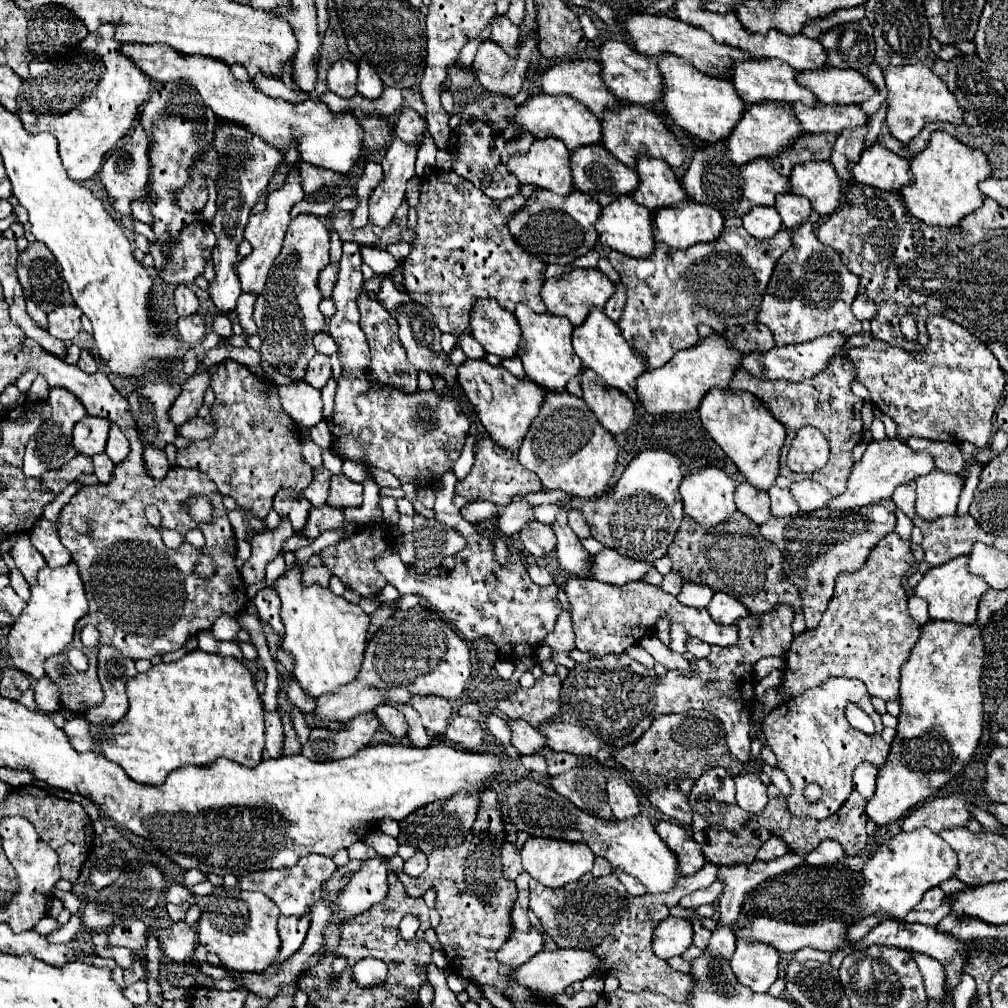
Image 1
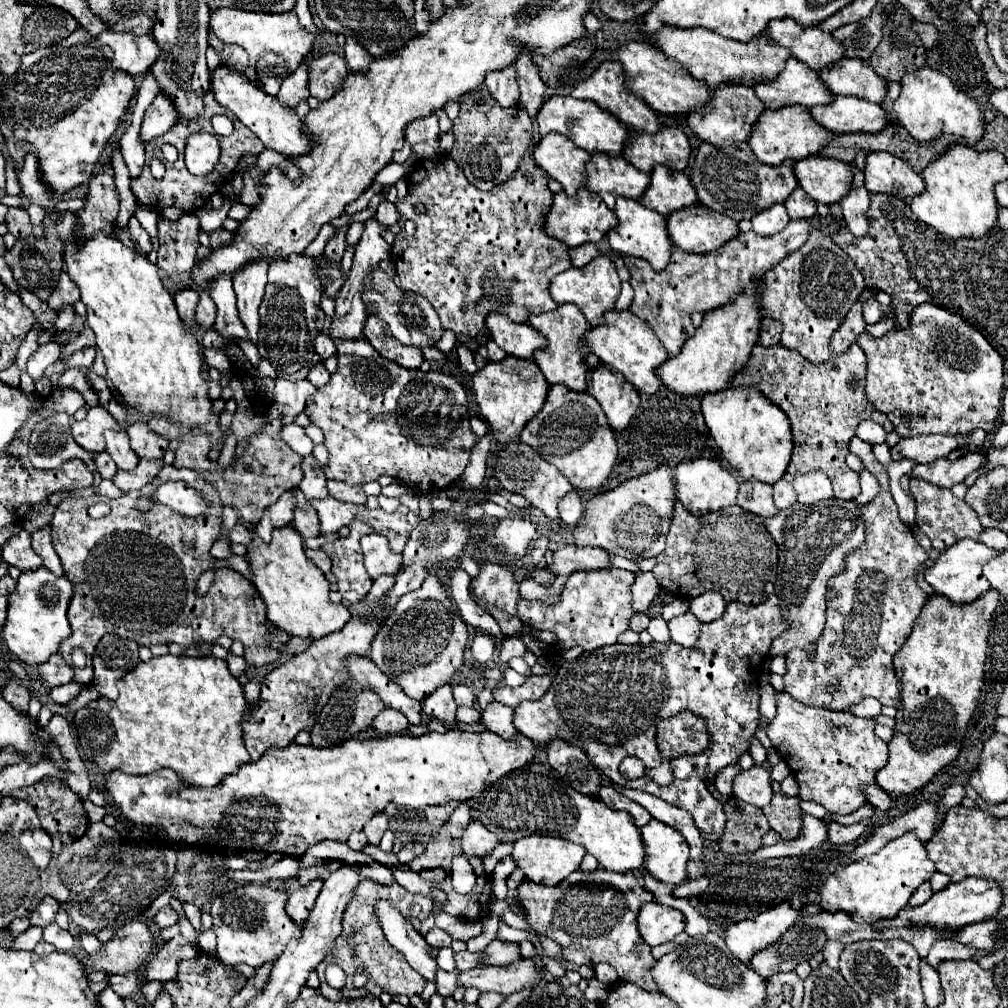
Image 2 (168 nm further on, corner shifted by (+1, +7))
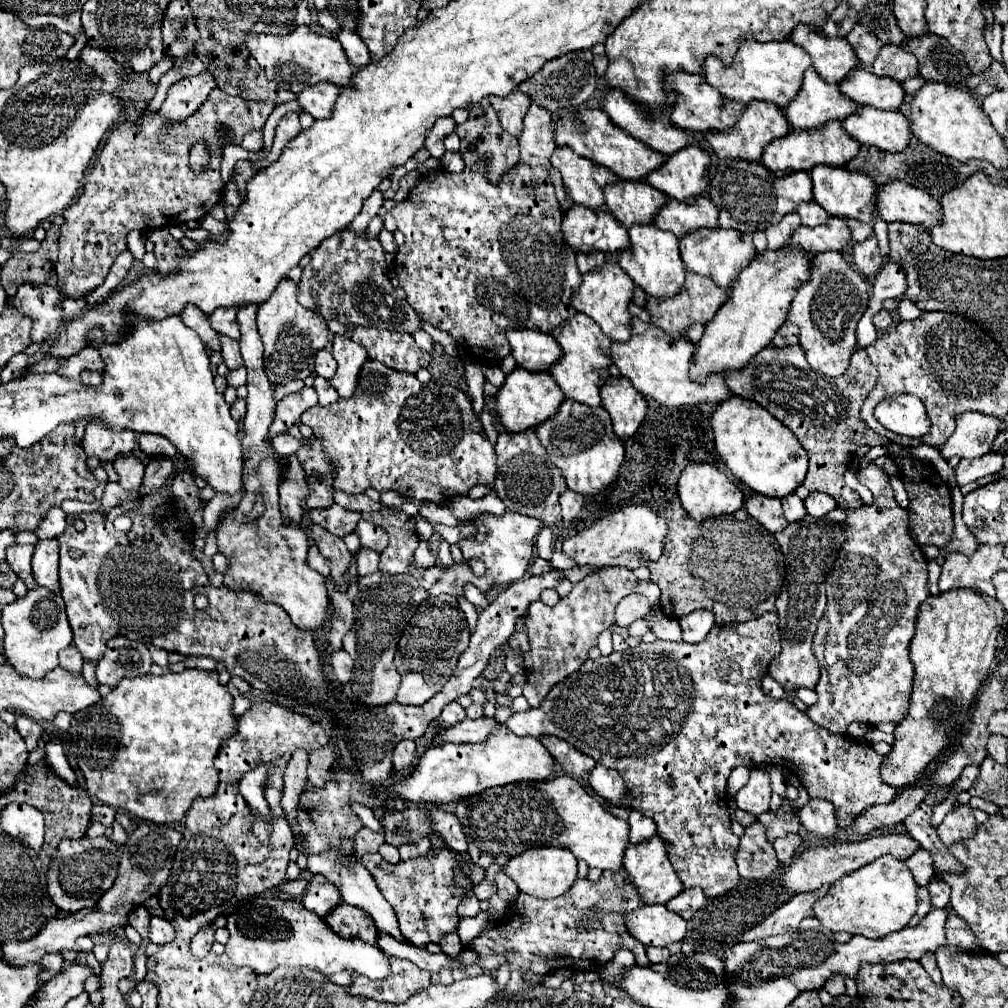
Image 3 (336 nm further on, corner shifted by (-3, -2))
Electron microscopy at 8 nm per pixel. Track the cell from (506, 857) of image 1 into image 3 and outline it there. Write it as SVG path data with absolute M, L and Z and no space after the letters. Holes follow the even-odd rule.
M428 808L428 814L432 816L432 832L444 836L446 844L456 852L466 852L468 840L464 836L462 824L452 812L446 812L442 808Z

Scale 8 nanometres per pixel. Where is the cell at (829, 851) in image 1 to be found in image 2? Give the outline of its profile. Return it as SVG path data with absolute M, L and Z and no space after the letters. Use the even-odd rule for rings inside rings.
M860 821L858 825L850 825L850 827L832 823L832 825L828 827L826 843L828 843L828 845L834 845L834 847L850 845L850 843L854 843L856 839L860 839L860 837L866 833L866 829L868 829L868 821Z

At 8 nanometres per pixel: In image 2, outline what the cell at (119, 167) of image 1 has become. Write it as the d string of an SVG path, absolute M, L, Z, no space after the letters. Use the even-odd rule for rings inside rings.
M158 93L158 97L146 109L146 115L142 119L142 127L140 127L142 145L148 145L152 139L162 137L176 121L178 121L176 109L172 109L172 103L162 93Z

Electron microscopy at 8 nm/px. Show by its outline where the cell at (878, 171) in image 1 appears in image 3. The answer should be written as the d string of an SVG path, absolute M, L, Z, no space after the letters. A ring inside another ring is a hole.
M890 182L880 188L876 210L884 222L908 222L924 228L940 224L942 208L928 192L906 182Z

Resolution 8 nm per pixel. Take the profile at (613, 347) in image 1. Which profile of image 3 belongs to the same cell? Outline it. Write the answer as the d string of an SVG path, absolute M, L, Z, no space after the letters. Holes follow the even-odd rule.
M638 318L632 320L632 338L628 342L612 342L612 362L618 366L620 374L630 378L632 384L646 396L664 404L668 408L682 408L698 402L720 404L724 398L732 396L726 386L724 374L710 374L706 380L696 382L690 378L690 364L694 360L696 344L686 338L674 340L662 328L646 324Z

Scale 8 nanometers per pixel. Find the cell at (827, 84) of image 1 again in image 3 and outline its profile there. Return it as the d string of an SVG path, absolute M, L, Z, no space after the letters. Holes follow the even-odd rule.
M854 68L838 86L844 96L860 106L874 106L880 110L898 110L906 96L898 80L876 76L864 68Z

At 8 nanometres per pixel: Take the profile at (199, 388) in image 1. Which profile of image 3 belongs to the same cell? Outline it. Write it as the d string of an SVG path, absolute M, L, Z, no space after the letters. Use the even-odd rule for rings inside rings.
M140 434L138 446L140 446L140 450L142 450L148 458L158 458L158 456L174 458L174 456L176 456L174 444L168 442L164 436L156 436L156 434Z

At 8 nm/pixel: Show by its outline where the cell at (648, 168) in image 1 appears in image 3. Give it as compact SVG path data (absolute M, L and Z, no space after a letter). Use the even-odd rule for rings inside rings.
M696 196L688 202L668 200L654 224L674 236L684 236L684 232L692 232L692 228L718 228L718 212L706 196Z

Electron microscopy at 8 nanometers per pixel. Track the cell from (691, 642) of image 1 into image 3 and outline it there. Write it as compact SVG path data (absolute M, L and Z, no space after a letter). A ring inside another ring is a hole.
M650 610L646 616L644 616L646 624L650 626L650 630L656 634L656 638L660 640L682 640L682 632L680 632L680 624L676 618L670 618L670 616L656 616L654 610Z

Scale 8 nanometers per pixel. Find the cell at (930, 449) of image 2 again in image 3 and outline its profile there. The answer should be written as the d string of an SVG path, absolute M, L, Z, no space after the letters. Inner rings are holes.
M964 412L964 416L958 416L954 434L946 440L944 446L940 446L942 458L978 458L990 452L990 444L1000 432L1002 420L996 420L994 416L984 416L980 412Z

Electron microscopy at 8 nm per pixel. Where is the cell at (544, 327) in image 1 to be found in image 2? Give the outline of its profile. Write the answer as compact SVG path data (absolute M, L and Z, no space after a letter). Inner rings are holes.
M572 303L558 305L554 311L530 315L528 325L534 327L548 341L546 347L534 351L534 363L544 373L546 381L550 385L560 383L560 385L564 385L572 391L584 391L586 389L586 363L584 363L584 359L588 355L588 349L586 349L586 343L584 343L584 333L590 327L586 323L582 311Z

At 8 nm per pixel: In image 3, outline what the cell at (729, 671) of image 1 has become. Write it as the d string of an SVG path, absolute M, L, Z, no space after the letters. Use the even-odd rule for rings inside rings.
M767 612L764 616L756 618L756 620L742 622L742 624L732 624L732 626L722 626L722 628L714 626L708 632L708 636L702 642L696 642L696 644L688 644L688 642L664 642L664 640L654 640L650 644L640 642L638 648L630 648L630 650L626 650L622 654L620 652L612 652L610 656L602 656L598 660L588 660L578 672L574 672L572 676L568 676L560 684L556 684L552 688L552 692L548 692L548 696L544 698L544 704L540 704L540 708L528 708L526 712L512 714L506 720L506 726L516 736L534 736L534 738L540 738L544 734L554 734L554 736L570 742L580 752L590 754L598 764L604 764L606 768L618 770L618 774L622 776L622 780L626 784L628 794L632 796L630 808L642 812L644 816L650 816L656 822L658 834L668 844L670 862L672 862L674 870L678 872L678 878L684 884L684 888L700 886L708 898L724 896L726 892L730 892L740 882L740 876L738 876L738 870L736 870L736 850L738 850L740 838L730 830L728 793L726 789L728 774L730 774L732 768L736 768L736 766L746 766L746 768L752 768L752 766L778 766L778 768L782 768L782 770L786 770L790 774L796 774L812 798L826 798L826 800L830 800L834 804L834 808L836 808L836 820L838 820L840 828L850 826L850 822L860 812L864 812L868 806L888 804L888 802L892 802L896 798L896 788L884 784L884 780L880 778L880 764L882 764L884 756L880 756L868 742L866 744L864 742L858 744L858 740L852 740L848 736L830 734L828 730L820 728L818 724L812 724L810 718L804 712L800 712L794 704L790 704L790 702L774 702L774 698L768 698L762 692L760 678L766 674L768 664L778 654L780 654L780 631L778 614L776 612Z

